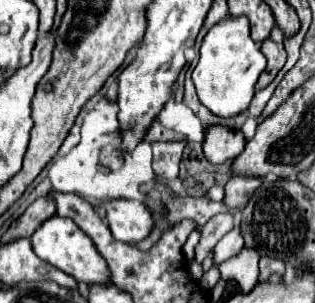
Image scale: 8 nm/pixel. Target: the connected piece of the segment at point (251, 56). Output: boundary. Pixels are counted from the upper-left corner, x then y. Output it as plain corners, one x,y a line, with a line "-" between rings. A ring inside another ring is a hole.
226,16
214,24
202,40
200,60
192,72
192,80
200,102
218,116
234,116
248,108
254,96
254,84
266,68
266,56
250,36
250,24
246,16

